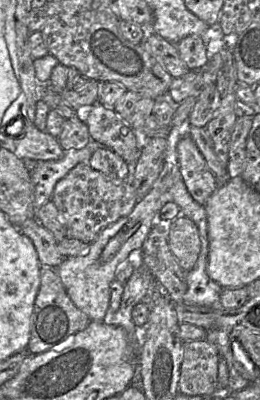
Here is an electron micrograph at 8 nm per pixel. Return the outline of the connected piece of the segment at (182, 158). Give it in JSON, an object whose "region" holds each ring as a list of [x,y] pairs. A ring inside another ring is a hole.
{"region":[[[189,135],[177,144],[177,160],[188,192],[196,202],[205,205],[217,188],[217,180]]]}

